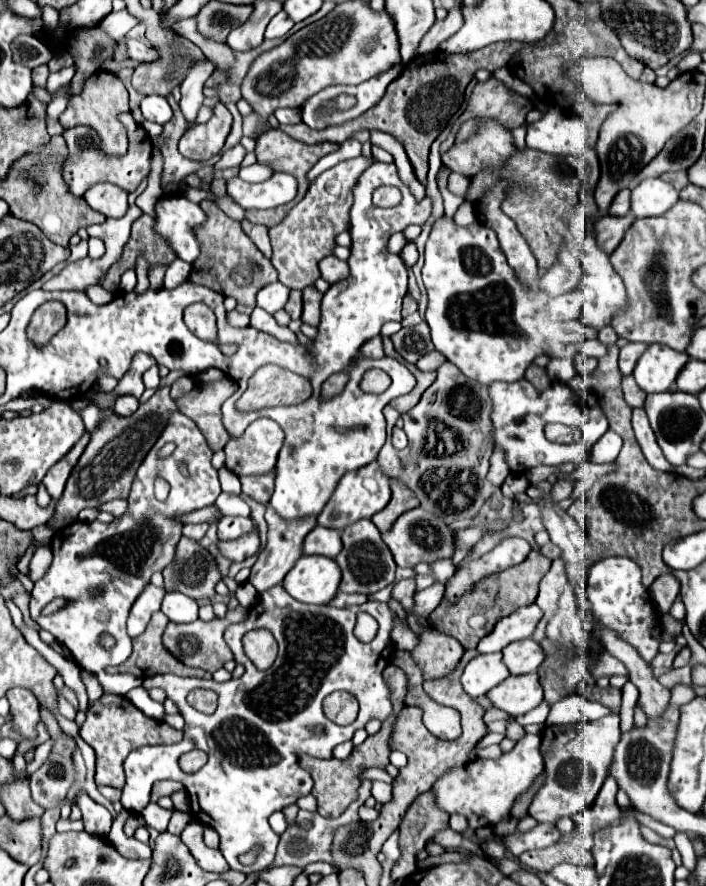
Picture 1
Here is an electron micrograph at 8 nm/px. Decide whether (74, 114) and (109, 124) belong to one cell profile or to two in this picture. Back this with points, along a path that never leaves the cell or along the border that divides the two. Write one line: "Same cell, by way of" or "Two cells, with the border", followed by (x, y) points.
Same cell, by way of (92, 116)

